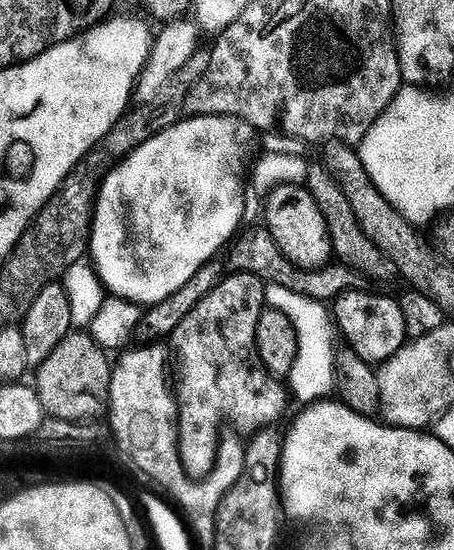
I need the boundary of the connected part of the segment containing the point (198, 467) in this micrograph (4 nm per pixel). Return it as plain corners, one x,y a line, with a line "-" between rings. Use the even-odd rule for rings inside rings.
232,273
223,278
218,287
204,298
193,310
188,323
190,329
173,334
172,342
186,347
186,360
193,377
193,392
188,394
186,423
182,423
182,431
186,431
186,439
182,439
182,447
186,447
186,467
194,471
194,475
202,475
206,467
210,467
210,459
214,459
214,431
218,431
218,419
222,415
230,415
230,419
238,419
238,427
246,427
251,437
269,428
286,411
288,391
281,382
275,381
258,356
256,345
256,325
260,325
260,317
267,310
267,284
253,273
-
210,363
210,385
202,387
206,375
204,369

